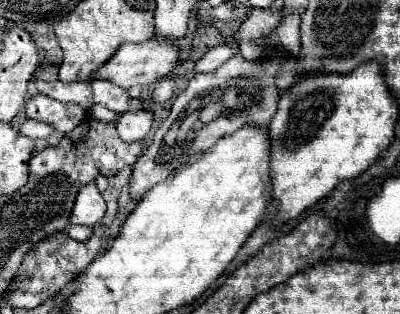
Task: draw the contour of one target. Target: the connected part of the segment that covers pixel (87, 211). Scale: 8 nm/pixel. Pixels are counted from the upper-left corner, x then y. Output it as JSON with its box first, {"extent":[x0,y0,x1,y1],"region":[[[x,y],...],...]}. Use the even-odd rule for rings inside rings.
{"extent":[71,186,105,226],"region":[[[83,186],[83,190],[79,190],[75,206],[71,210],[71,224],[81,224],[81,226],[95,226],[97,222],[101,222],[105,214],[105,200],[99,194],[97,186]]]}

